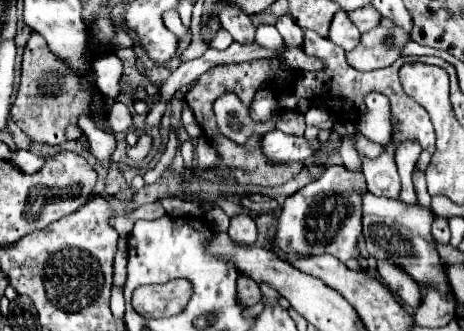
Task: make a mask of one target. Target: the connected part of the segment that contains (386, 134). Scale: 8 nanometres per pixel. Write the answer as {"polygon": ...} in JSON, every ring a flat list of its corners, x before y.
{"polygon":[[370,92,370,94,366,94,364,102,366,102,368,112,366,112,366,116,358,118,356,128,362,132,370,130,372,132,370,140,374,140,378,144,386,144,390,140,390,134,392,134,390,100,380,92]]}

